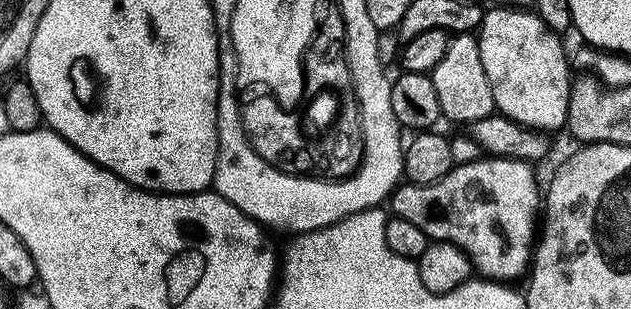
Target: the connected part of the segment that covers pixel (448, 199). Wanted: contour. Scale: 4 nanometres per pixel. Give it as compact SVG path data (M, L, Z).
M495 158L492 160L484 160L485 162L469 162L466 166L461 164L454 165L452 172L443 180L439 180L430 186L414 186L412 184L402 184L397 187L392 199L392 213L396 217L403 220L411 220L411 224L415 224L415 228L423 228L425 235L433 242L449 242L452 246L457 246L460 250L464 250L465 254L473 261L474 271L482 279L492 280L502 284L516 283L516 278L524 279L530 273L531 263L535 253L535 243L539 238L539 215L543 210L543 190L537 187L537 174L532 165L528 162L517 162L514 158Z

